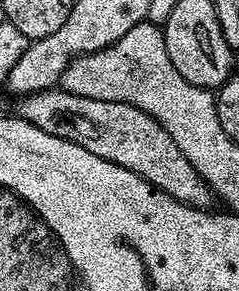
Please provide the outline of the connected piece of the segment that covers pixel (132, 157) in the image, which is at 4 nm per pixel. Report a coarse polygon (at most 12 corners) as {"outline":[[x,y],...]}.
{"outline":[[60,87],[16,116],[179,203],[215,198],[150,113]]}

